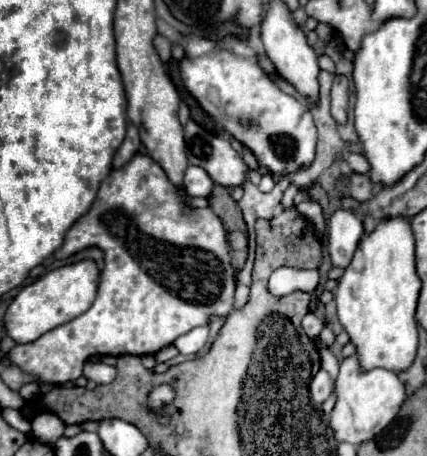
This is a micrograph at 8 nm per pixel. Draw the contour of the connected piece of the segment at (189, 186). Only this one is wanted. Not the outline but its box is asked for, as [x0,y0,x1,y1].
[183,166,213,196]

